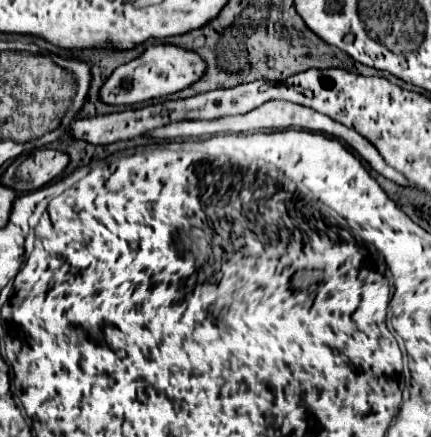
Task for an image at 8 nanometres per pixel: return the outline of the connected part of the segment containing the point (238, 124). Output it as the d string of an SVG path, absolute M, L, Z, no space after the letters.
M269 100L265 104L261 104L259 108L247 112L247 114L237 114L237 116L223 116L223 118L213 118L213 120L185 120L181 124L169 124L165 128L157 128L157 132L147 132L145 136L149 138L159 138L159 140L173 140L173 138L185 138L185 136L195 136L195 138L201 138L201 136L215 136L215 134L239 134L239 132L259 132L259 130L285 130L285 128L305 128L305 130L313 130L313 132L323 132L323 134L329 134L329 136L335 136L335 138L341 138L345 140L353 150L359 152L361 158L365 158L369 162L369 166L385 176L387 180L393 180L395 184L401 184L403 188L409 188L409 180L405 180L405 176L401 176L401 172L397 172L395 168L389 168L389 164L385 164L383 156L377 152L377 148L365 140L359 132L331 120L329 116L323 116L321 112L315 112L313 108L305 108L301 104L293 104L293 102L287 102L287 100Z

